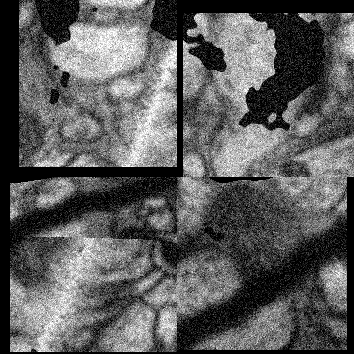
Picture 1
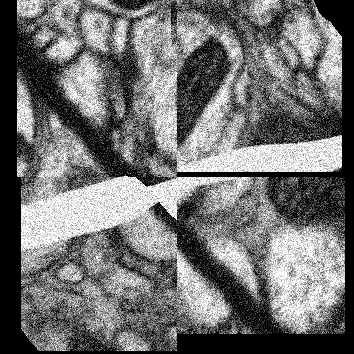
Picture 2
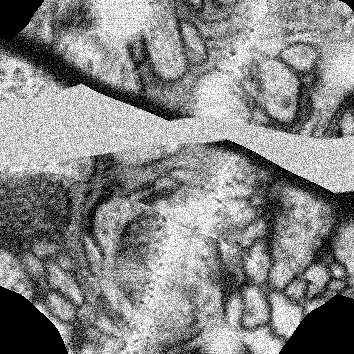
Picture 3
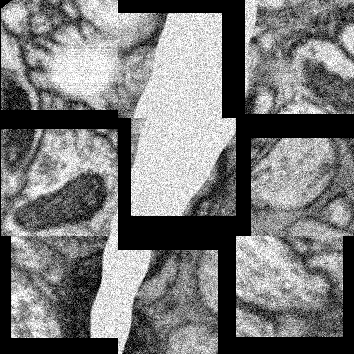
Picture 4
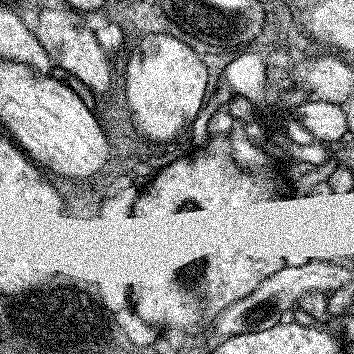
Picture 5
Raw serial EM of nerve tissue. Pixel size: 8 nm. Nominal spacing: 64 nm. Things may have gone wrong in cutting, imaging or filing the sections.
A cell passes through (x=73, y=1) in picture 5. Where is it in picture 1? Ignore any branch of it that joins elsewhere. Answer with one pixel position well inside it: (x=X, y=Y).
(x=86, y=128)

